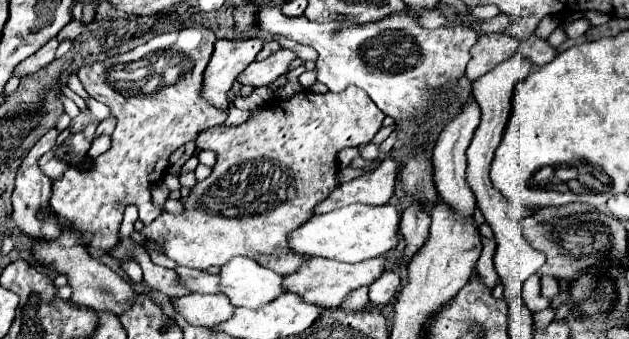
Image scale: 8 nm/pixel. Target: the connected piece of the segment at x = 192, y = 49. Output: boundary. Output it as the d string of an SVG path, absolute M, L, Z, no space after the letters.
M191 26L155 36L135 50L79 70L77 76L85 90L95 100L109 106L111 114L117 118L117 128L111 134L113 146L93 160L95 168L91 172L67 166L65 176L53 182L49 204L59 216L79 226L79 230L93 232L93 248L109 251L117 245L127 204L137 206L139 220L144 225L151 224L163 212L161 206L151 202L151 186L165 176L169 156L179 146L193 142L199 132L225 122L227 112L219 112L199 94L213 44L213 30Z

